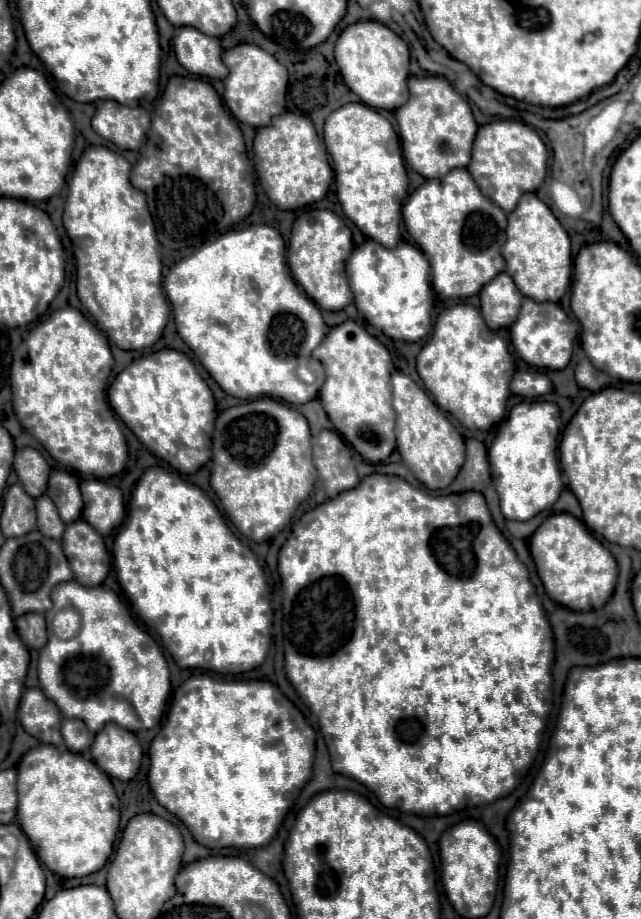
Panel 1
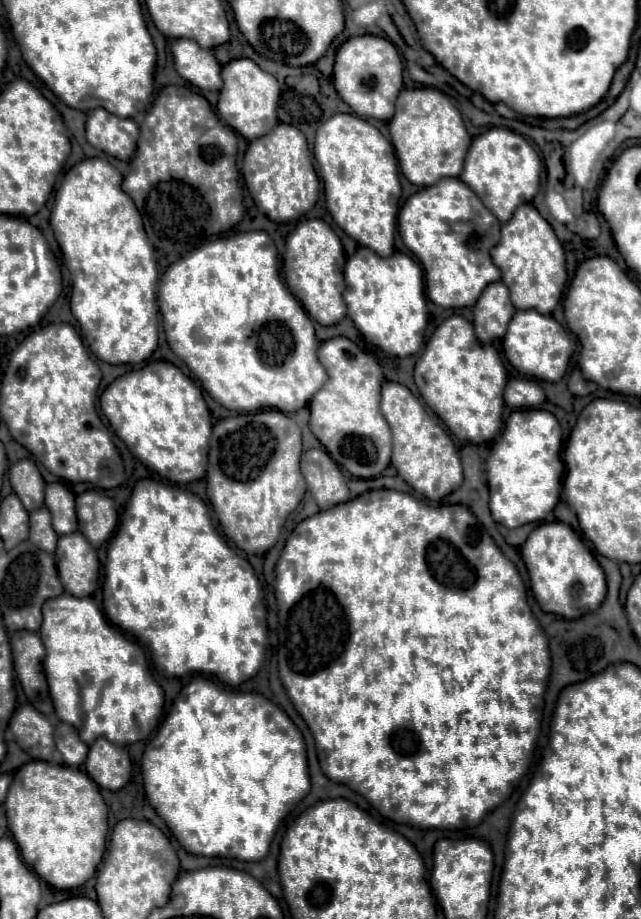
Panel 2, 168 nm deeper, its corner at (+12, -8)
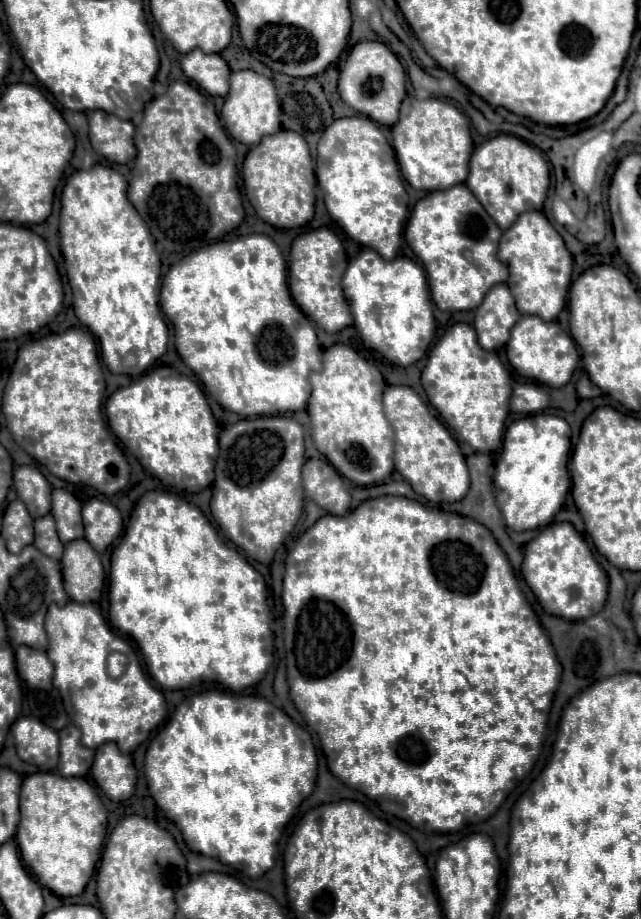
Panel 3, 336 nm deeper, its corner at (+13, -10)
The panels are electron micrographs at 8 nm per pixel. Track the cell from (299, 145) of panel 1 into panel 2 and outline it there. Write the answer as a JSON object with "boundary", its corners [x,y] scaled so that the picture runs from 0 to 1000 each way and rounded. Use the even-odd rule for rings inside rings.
{"boundary":[[[435,134],[413,149],[395,151],[379,171],[379,195],[382,201],[404,225],[423,240],[451,243],[476,234],[495,219],[498,193],[488,184],[485,164],[479,160],[476,147],[457,138]]]}

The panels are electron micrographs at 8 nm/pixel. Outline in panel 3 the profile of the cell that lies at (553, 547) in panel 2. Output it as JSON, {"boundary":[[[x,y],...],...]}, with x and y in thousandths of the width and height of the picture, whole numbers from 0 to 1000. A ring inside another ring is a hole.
{"boundary":[[[861,569],[821,593],[814,626],[855,667],[889,676],[933,667],[949,647],[949,628],[942,619],[930,613],[917,591],[889,569]]]}

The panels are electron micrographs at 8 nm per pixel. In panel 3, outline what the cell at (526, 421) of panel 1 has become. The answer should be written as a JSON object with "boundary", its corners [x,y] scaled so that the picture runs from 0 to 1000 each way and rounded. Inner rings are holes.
{"boundary":[[[827,452],[802,458],[786,476],[786,486],[774,504],[774,545],[789,571],[802,578],[839,576],[861,569],[889,532],[889,462],[871,452]]]}

